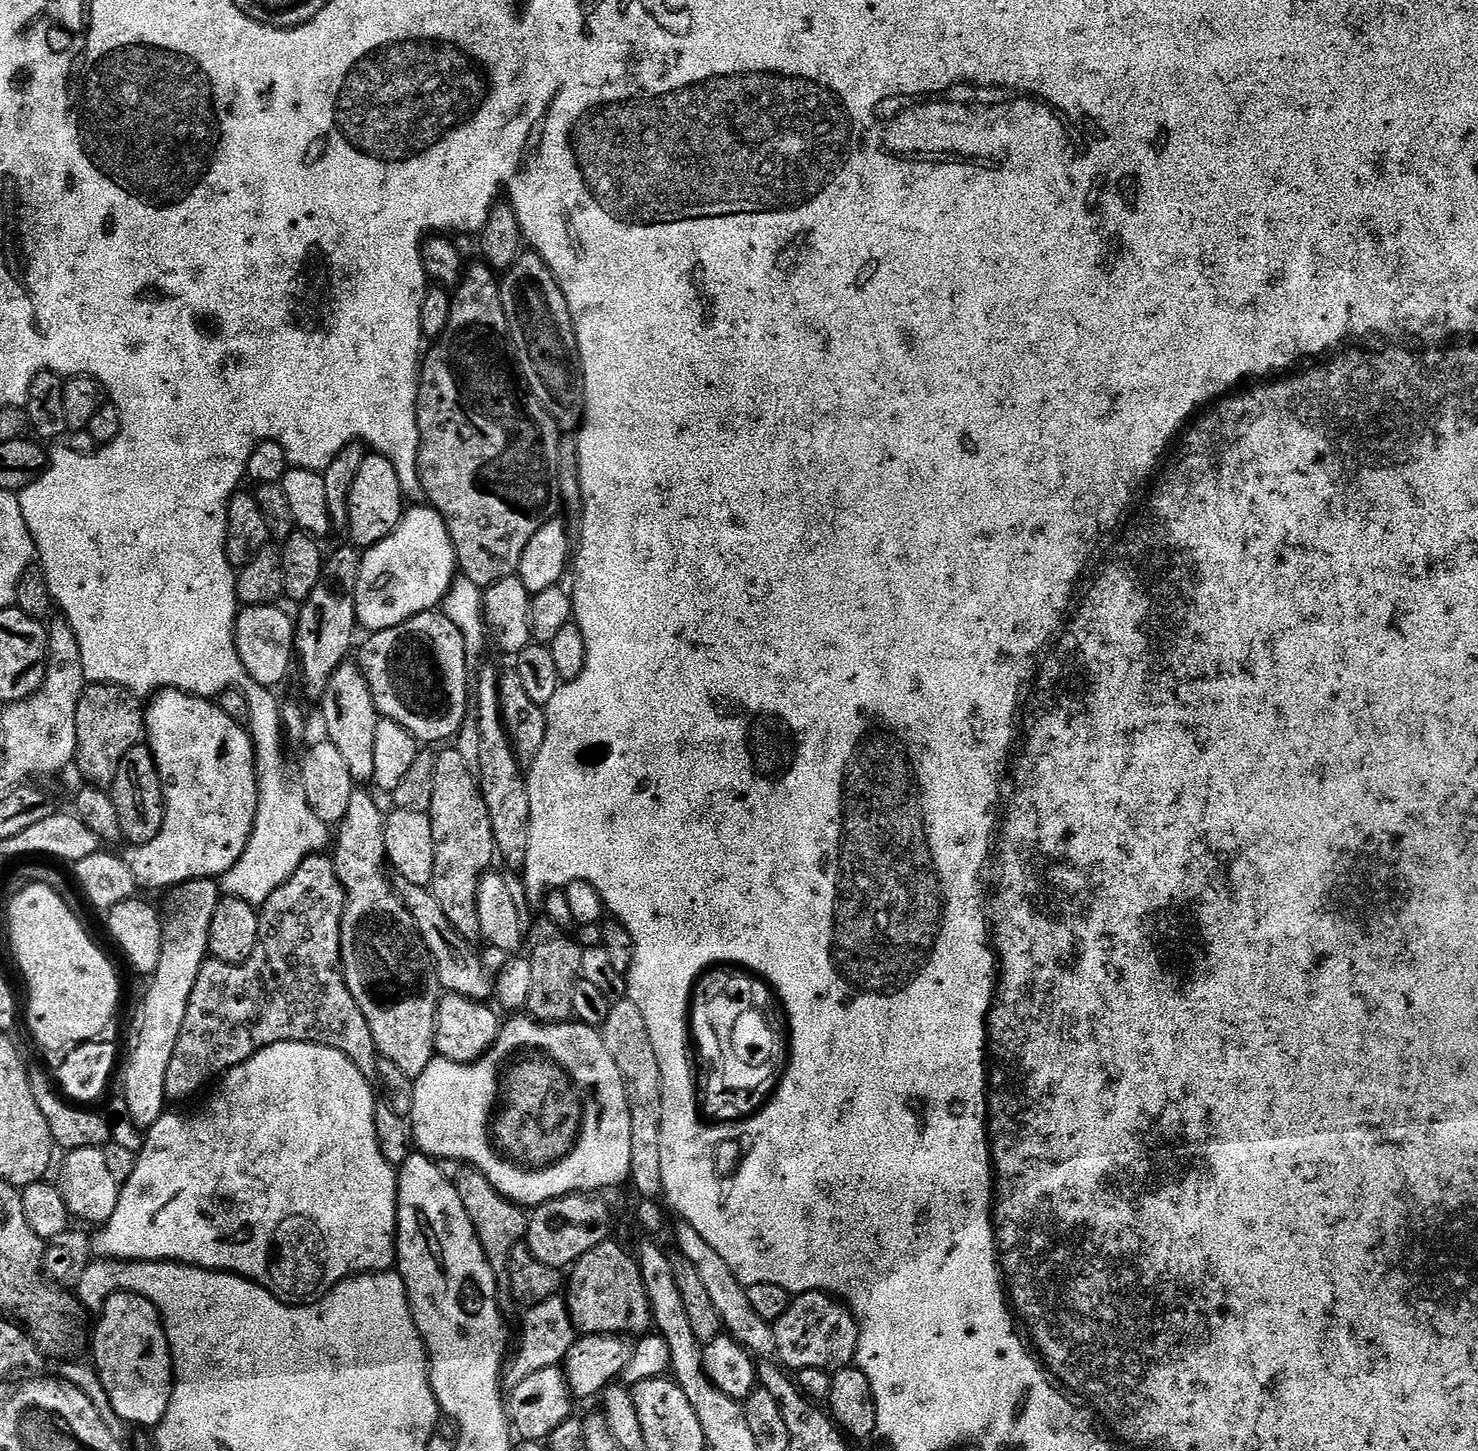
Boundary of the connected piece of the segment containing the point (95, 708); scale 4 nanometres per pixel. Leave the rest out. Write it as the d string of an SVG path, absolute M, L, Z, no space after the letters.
M89 683L84 689L82 698L78 702L78 738L76 739L76 758L74 768L85 776L89 785L101 790L107 789L118 774L118 766L126 754L141 743L144 732L145 705L141 697L135 696L128 688L117 684Z

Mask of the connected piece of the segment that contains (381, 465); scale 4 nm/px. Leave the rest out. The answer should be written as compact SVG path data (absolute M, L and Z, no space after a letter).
M365 455L358 478L354 478L354 486L350 489L346 531L352 535L351 543L360 550L372 548L395 530L405 511L406 501L394 466L384 456Z

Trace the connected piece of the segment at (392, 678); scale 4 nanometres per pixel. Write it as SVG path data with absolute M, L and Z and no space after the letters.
M433 610L418 614L393 628L373 632L367 638L369 640L360 648L358 667L381 717L398 722L398 726L406 729L421 745L443 745L451 741L470 714L470 665L459 628L444 616L443 611Z

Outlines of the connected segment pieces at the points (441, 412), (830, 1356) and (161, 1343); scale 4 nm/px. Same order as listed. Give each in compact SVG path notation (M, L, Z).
M483 262L469 263L465 267L464 274L460 278L451 293L452 309L450 310L450 322L446 322L446 328L442 335L431 345L432 348L423 353L416 389L416 425L420 431L420 449L418 450L418 478L425 490L426 501L435 508L436 513L446 522L446 530L452 539L452 545L456 551L456 563L461 577L474 582L483 590L489 588L494 582L502 578L510 578L520 571L520 559L522 550L526 550L526 542L534 538L534 534L549 519L552 507L558 504L559 490L559 444L562 439L555 420L549 418L544 407L534 398L534 394L528 385L524 383L519 368L512 355L508 338L508 323L506 314L502 310L500 301L500 285L498 276L493 269Z
M801 1292L773 1327L775 1355L785 1369L801 1372L807 1368L834 1373L856 1359L860 1326L843 1300L826 1292Z
M116 1292L104 1304L98 1313L100 1321L96 1324L96 1333L91 1333L90 1348L92 1344L92 1356L94 1367L97 1376L100 1377L100 1388L102 1392L108 1395L108 1404L112 1407L112 1412L120 1420L125 1420L128 1424L141 1424L144 1428L149 1430L155 1429L162 1422L162 1418L166 1414L166 1410L170 1406L170 1398L172 1397L172 1386L174 1383L174 1365L172 1363L172 1350L168 1347L168 1336L164 1333L164 1321L160 1319L160 1311L157 1310L155 1304L151 1304L144 1296L139 1296L136 1292Z

